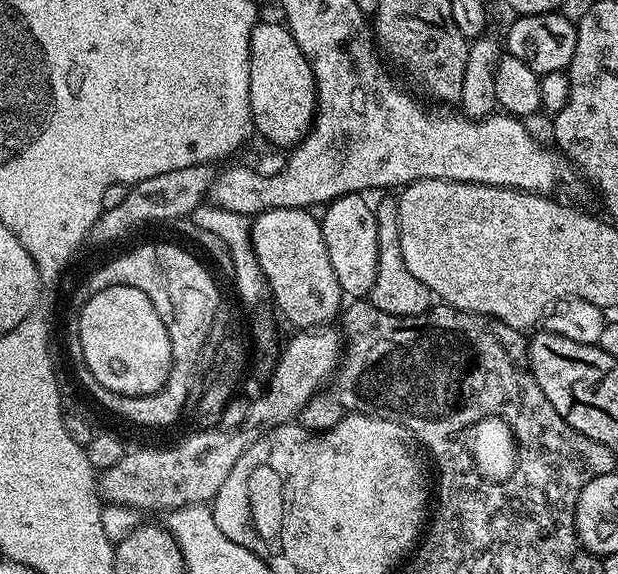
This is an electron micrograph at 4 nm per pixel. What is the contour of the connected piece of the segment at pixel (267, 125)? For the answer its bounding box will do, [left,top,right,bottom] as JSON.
[250,20,316,147]

